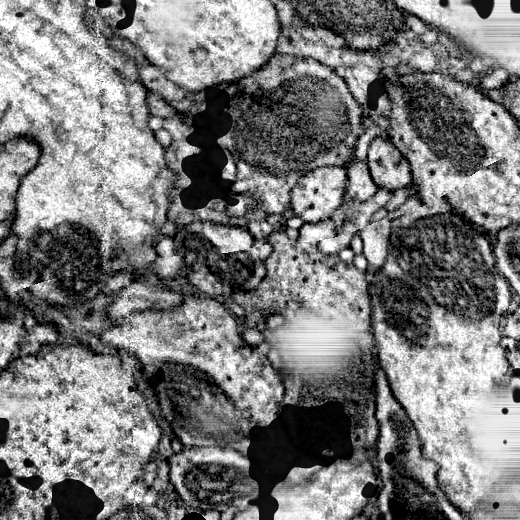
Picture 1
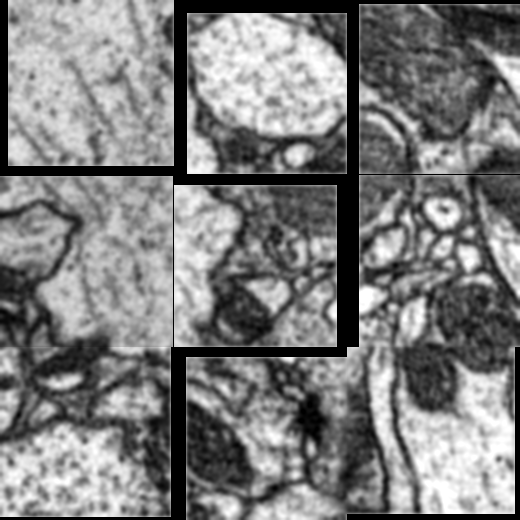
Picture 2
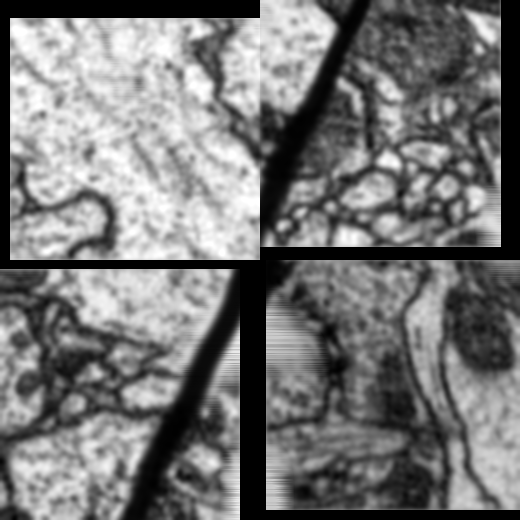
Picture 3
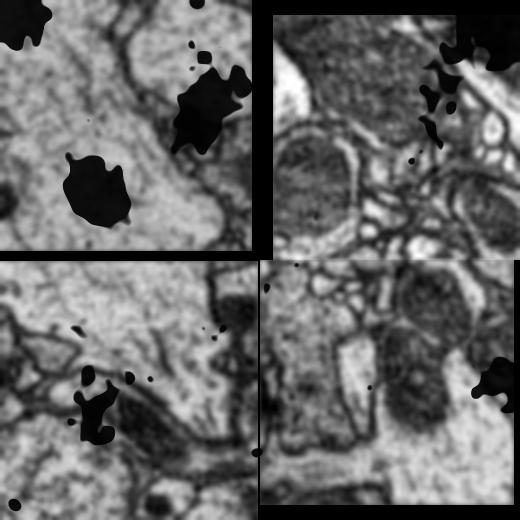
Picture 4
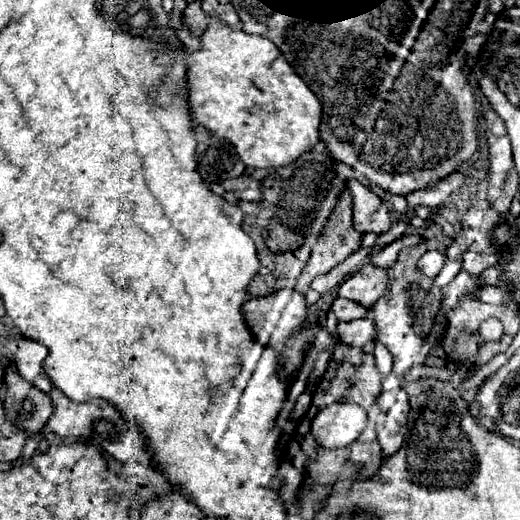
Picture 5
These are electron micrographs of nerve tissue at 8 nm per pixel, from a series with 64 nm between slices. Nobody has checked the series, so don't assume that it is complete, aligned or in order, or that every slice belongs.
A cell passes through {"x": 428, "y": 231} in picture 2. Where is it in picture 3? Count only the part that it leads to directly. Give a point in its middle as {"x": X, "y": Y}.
{"x": 417, "y": 196}

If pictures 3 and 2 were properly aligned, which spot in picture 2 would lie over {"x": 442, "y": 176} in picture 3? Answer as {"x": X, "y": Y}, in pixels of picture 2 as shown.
{"x": 448, "y": 235}

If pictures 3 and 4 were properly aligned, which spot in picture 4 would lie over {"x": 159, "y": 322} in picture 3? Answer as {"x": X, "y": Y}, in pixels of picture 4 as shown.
{"x": 94, "y": 319}

